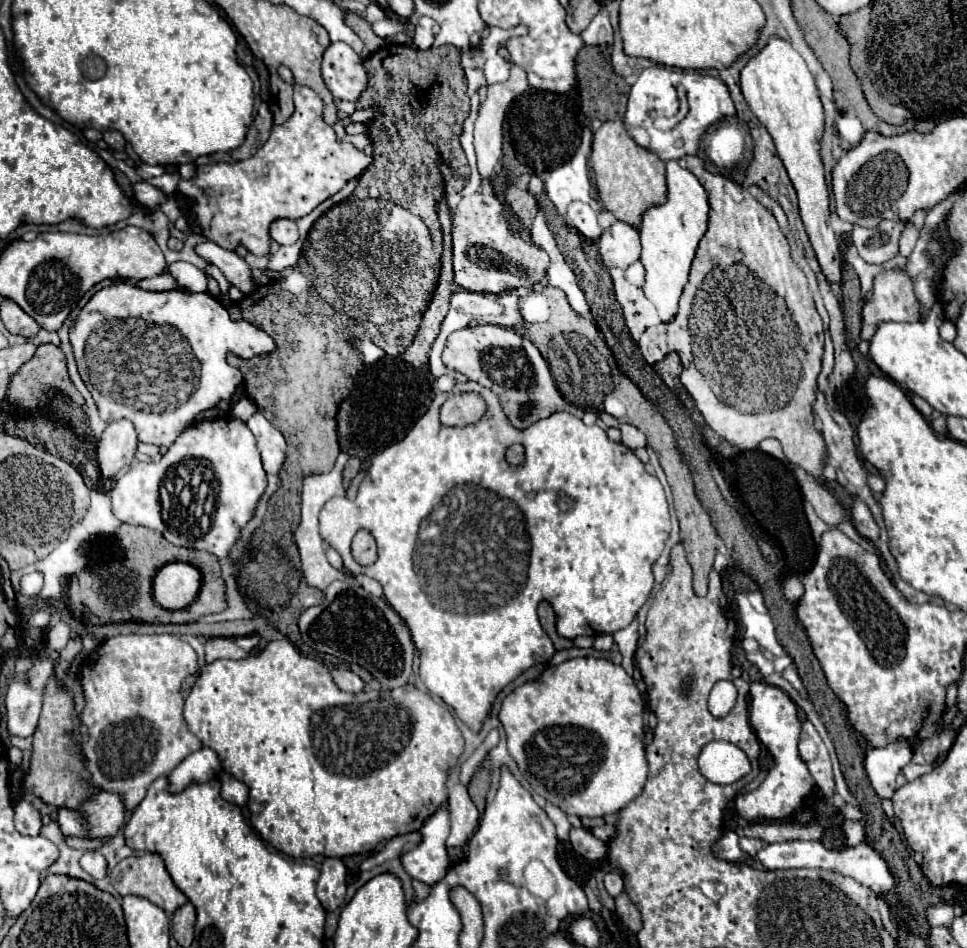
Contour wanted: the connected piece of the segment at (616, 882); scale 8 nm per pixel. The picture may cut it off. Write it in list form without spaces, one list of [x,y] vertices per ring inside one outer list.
[[[612,872],[606,874],[606,878],[604,878],[604,886],[606,886],[606,890],[608,890],[610,896],[618,896],[618,894],[624,890],[624,882],[622,882],[622,878],[620,878],[618,874],[612,874]]]

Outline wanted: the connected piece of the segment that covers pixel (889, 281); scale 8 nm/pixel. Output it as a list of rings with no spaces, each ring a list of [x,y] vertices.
[[[882,272],[874,280],[874,296],[862,308],[860,338],[870,340],[878,322],[914,322],[918,320],[918,302],[914,298],[912,280],[900,272]]]

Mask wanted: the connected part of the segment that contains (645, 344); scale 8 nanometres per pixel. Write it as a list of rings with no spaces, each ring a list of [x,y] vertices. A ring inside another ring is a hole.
[[[684,156],[678,162],[682,168],[690,170],[708,192],[710,222],[692,262],[690,280],[680,298],[676,318],[648,328],[642,334],[638,348],[648,364],[661,361],[671,352],[682,356],[684,372],[680,382],[718,436],[724,436],[740,450],[752,450],[764,438],[778,438],[786,458],[818,478],[822,474],[826,444],[812,422],[812,380],[816,394],[816,376],[820,372],[824,352],[824,328],[808,290],[808,280],[792,260],[788,240],[778,228],[778,222],[770,216],[770,212],[766,212],[766,208],[762,208],[762,204],[758,204],[758,200],[754,200],[754,196],[750,196],[748,190],[720,174],[710,174],[698,156]],[[796,326],[800,328],[800,338],[810,336],[810,376],[806,376],[806,364],[802,364],[802,356],[798,356],[802,346],[798,344]]]

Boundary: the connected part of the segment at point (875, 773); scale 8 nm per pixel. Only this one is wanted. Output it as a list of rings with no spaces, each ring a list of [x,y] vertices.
[[[896,740],[882,748],[868,748],[864,768],[880,798],[892,798],[896,776],[902,766],[912,760],[912,744],[908,740]]]

